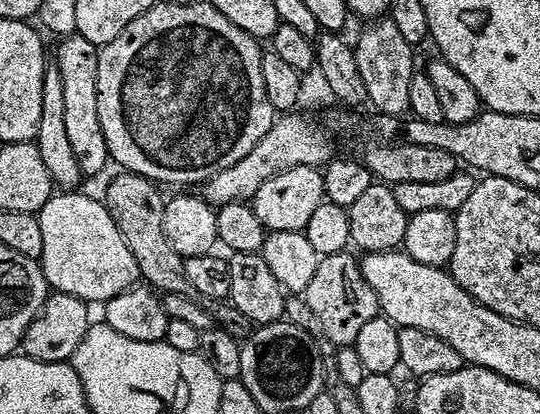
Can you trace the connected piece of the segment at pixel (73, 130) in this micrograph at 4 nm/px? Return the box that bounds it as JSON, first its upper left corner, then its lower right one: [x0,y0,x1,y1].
[55,33,111,178]

